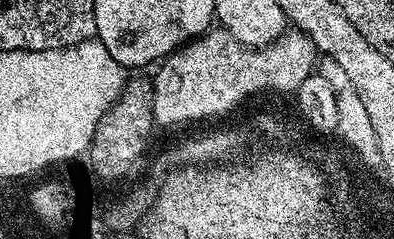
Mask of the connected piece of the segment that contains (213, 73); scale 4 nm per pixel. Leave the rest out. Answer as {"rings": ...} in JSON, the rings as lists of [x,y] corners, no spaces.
{"rings":[[[216,26],[211,30],[204,33],[203,36],[179,47],[176,49],[172,55],[163,61],[155,69],[156,76],[152,80],[152,119],[157,125],[160,124],[184,124],[183,126],[191,125],[193,122],[208,122],[211,116],[218,116],[214,118],[224,118],[229,114],[235,113],[243,100],[248,100],[251,96],[256,96],[259,92],[289,92],[289,94],[295,93],[297,88],[302,86],[302,82],[305,82],[306,78],[314,72],[314,65],[317,63],[318,53],[316,47],[312,45],[312,40],[310,37],[304,35],[303,32],[299,30],[288,30],[285,31],[283,36],[279,36],[277,40],[273,40],[271,44],[266,45],[264,48],[248,48],[245,44],[239,44],[238,41],[230,35],[230,33],[225,32],[223,28]]]}

